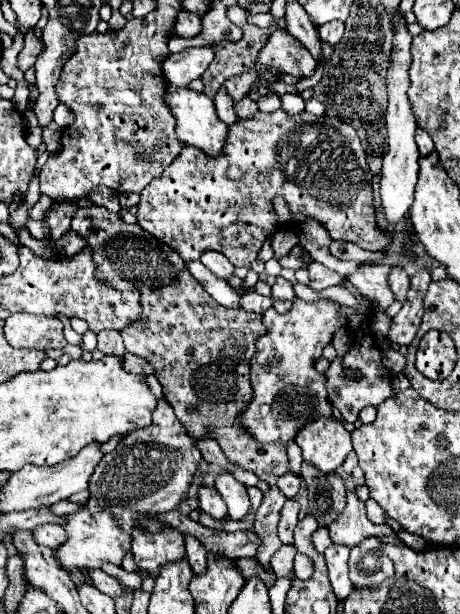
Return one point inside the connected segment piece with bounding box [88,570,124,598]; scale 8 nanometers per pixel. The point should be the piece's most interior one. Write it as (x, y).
(104, 583)

